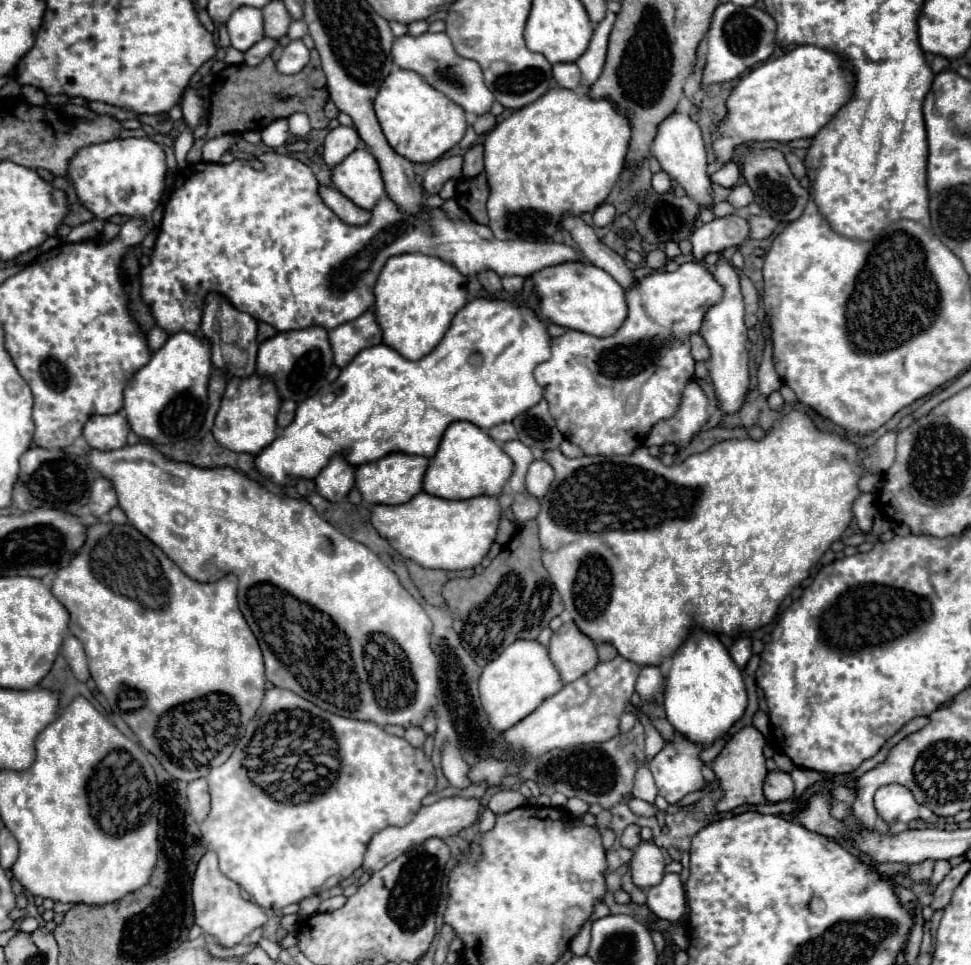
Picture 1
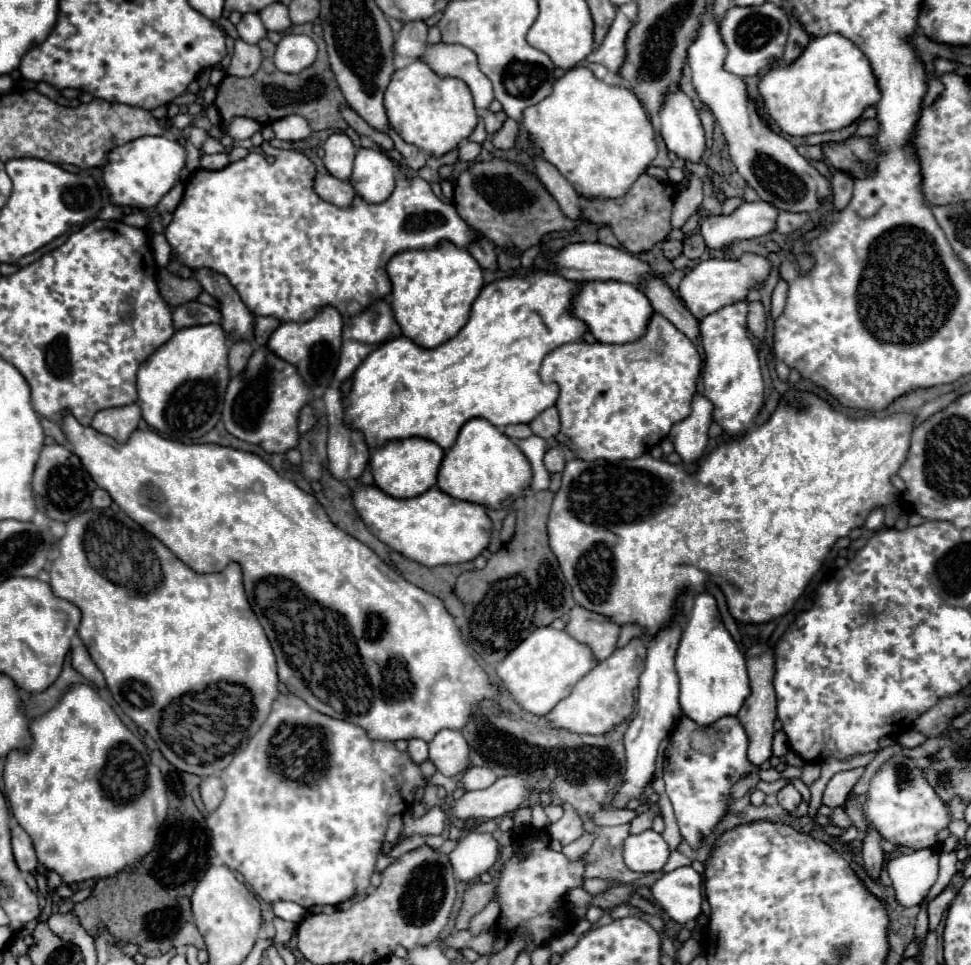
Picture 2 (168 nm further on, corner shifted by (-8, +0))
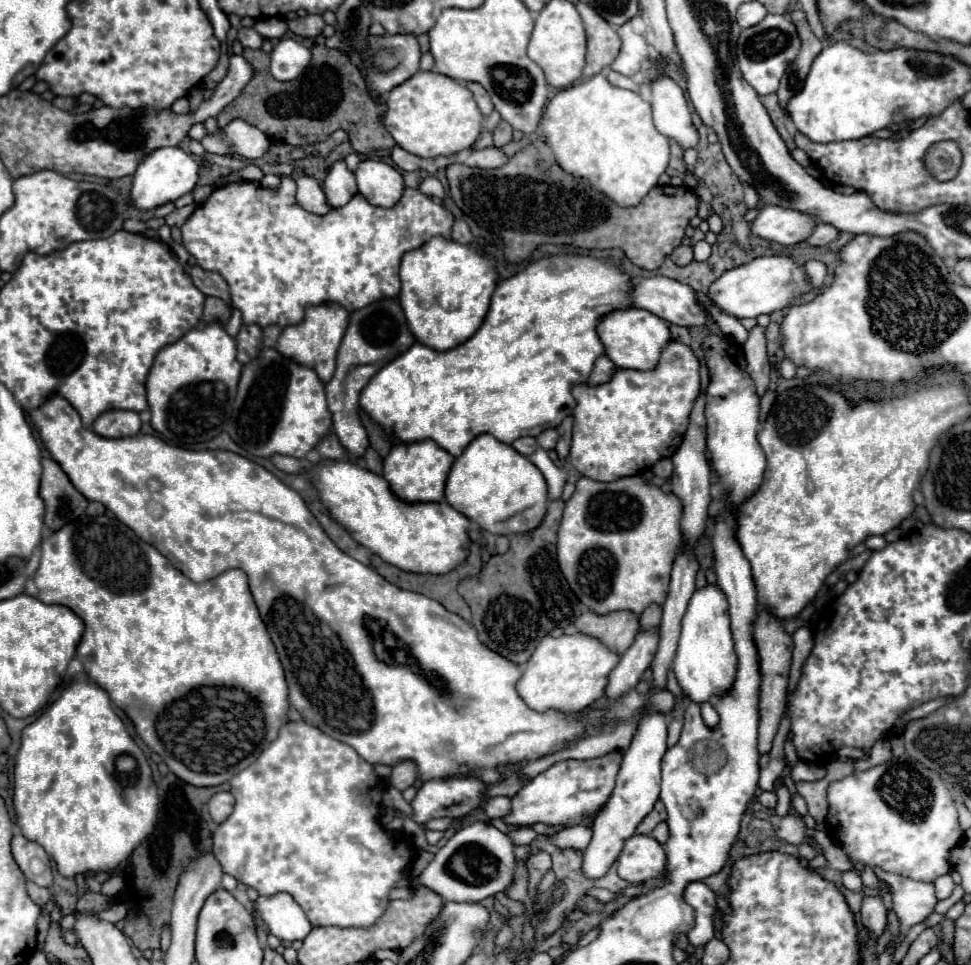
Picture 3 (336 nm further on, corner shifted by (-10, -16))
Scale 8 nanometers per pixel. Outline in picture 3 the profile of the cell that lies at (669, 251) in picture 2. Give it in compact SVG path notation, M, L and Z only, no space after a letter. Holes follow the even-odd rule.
M680 244L678 248L672 250L670 258L672 258L678 266L686 266L686 264L690 264L692 258L694 258L694 256L692 256L692 246L688 246L688 244Z

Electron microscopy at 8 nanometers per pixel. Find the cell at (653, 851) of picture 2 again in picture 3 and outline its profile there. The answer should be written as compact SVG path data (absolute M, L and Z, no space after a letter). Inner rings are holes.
M634 834L624 840L618 856L618 876L640 884L650 878L660 878L666 870L666 854L662 844L648 834Z

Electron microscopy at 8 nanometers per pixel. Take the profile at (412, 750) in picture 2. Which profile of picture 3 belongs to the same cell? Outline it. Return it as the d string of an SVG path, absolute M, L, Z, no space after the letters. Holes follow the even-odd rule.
M404 760L400 764L396 764L392 768L392 774L390 774L390 786L394 786L396 790L404 792L408 786L412 786L416 782L416 766L414 762L410 760Z

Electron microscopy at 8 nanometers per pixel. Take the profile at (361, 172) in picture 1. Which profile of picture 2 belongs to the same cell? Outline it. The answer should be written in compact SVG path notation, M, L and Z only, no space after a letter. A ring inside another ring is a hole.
M360 148L354 160L350 184L368 204L380 204L394 190L394 172L396 166L384 152Z

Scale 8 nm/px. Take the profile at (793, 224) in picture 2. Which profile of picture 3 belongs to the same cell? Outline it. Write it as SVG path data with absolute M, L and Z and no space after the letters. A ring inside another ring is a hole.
M818 224L814 234L808 238L808 244L812 246L828 246L830 242L834 242L840 236L838 228L832 228L832 224Z

